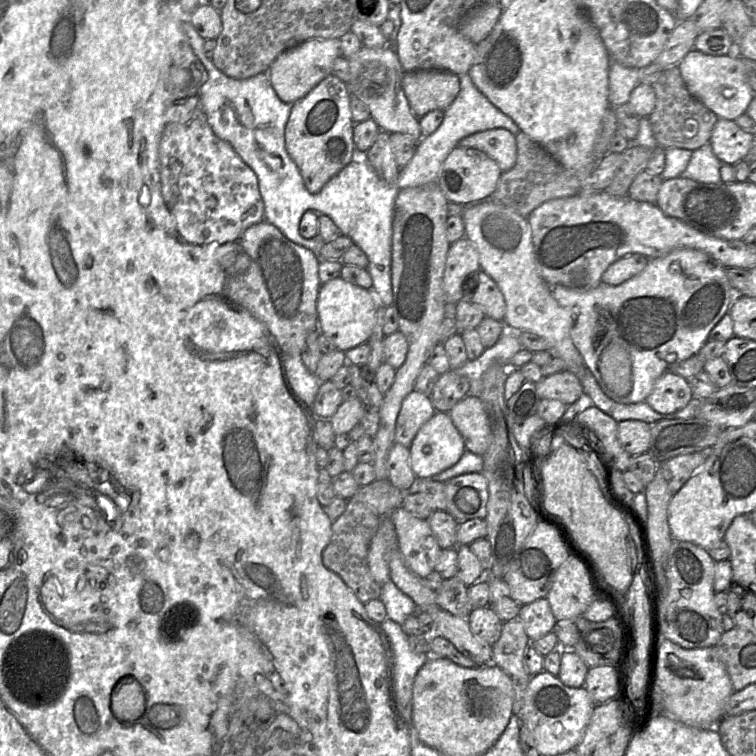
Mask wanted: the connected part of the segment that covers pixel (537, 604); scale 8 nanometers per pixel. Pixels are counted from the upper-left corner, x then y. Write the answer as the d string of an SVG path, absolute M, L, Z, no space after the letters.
M546 598L521 605L518 618L523 623L525 632L531 641L552 632L556 624L556 619Z

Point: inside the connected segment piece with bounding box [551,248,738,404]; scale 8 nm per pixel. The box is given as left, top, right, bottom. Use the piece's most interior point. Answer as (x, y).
(628, 335)

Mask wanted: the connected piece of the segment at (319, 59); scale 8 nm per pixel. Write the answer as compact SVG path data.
M312 39L281 53L268 70L269 80L278 98L288 104L305 97L323 79L332 74L333 64L341 56L339 39Z

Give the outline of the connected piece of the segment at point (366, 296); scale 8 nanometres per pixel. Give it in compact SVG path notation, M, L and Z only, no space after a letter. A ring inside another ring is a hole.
M341 277L322 284L318 293L317 314L319 331L341 351L348 351L369 341L376 323L372 292Z

